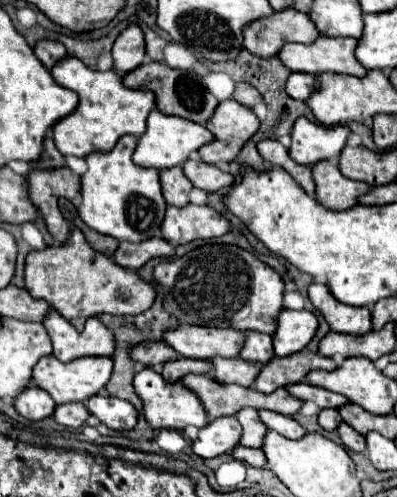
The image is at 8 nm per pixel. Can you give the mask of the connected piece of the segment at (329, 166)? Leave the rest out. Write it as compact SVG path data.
M319 160L311 166L315 180L315 200L331 210L347 210L357 204L357 196L369 192L369 184L345 178L337 164L331 160Z

